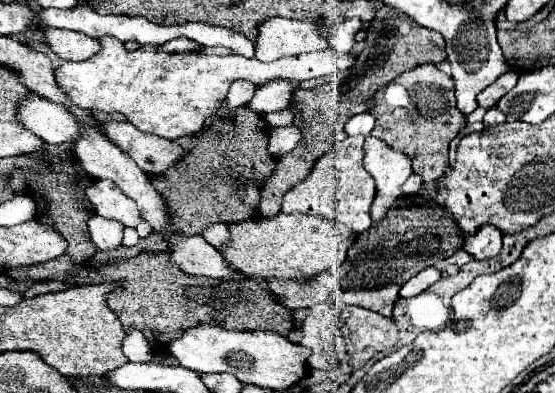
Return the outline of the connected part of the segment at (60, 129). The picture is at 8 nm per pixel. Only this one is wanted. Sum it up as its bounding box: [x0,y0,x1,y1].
[17,93,81,145]

